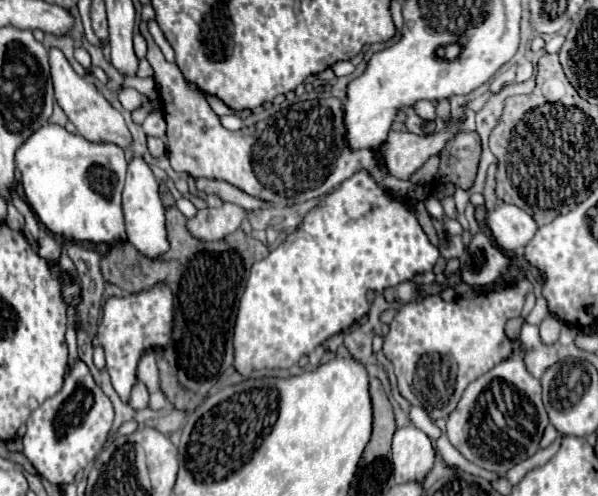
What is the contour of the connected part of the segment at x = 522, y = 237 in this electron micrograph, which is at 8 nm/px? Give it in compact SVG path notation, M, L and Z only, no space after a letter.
M499 202L499 206L487 214L487 226L493 232L497 246L507 252L523 248L537 232L537 222L533 216L513 204L503 202Z

